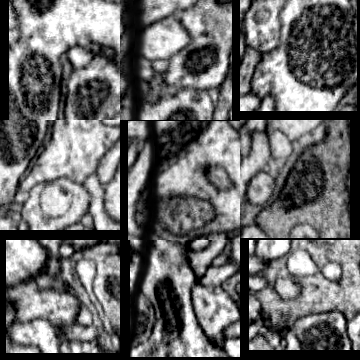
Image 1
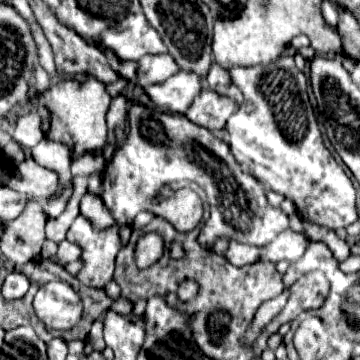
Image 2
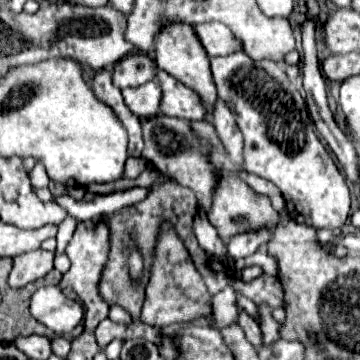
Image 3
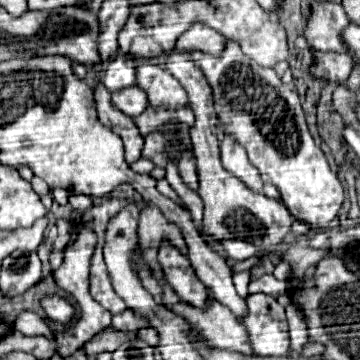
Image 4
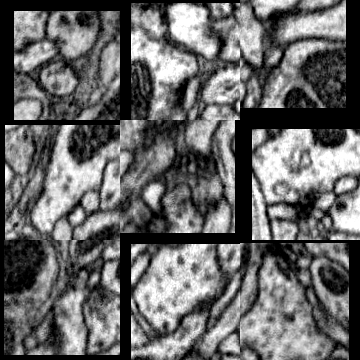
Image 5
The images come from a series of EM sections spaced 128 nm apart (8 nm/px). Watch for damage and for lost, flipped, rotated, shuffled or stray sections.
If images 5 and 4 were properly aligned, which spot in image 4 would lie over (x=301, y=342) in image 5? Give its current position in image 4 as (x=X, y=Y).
(x=47, y=334)

